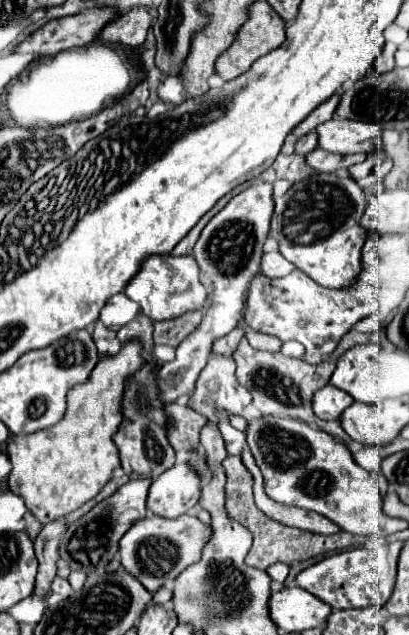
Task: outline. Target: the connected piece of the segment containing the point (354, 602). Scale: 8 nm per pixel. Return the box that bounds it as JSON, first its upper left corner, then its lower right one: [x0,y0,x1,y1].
[297,548,393,610]

